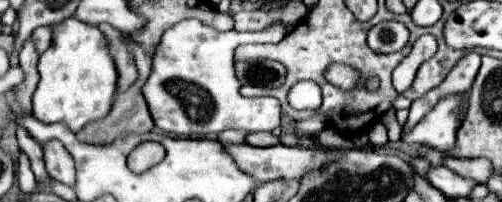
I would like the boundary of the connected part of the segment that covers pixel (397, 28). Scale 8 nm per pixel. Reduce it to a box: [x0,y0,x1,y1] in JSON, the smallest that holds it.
[370,21,410,53]

